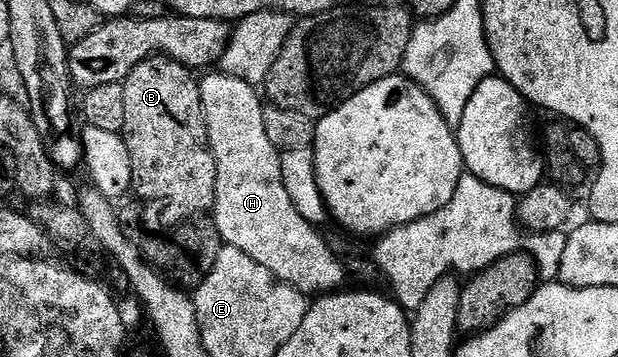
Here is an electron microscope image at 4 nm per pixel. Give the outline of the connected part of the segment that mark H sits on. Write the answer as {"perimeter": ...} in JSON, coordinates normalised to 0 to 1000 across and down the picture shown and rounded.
{"perimeter":[[[346,199],[348,204],[341,204],[337,210],[335,218],[327,218],[327,224],[322,227],[322,275],[325,277],[325,289],[328,291],[328,319],[332,322],[332,345],[335,347],[335,384],[338,392],[341,392],[341,429],[348,440],[348,476],[351,479],[351,524],[348,527],[348,571],[345,577],[345,616],[348,625],[348,633],[351,636],[351,647],[354,650],[356,667],[366,683],[375,686],[377,692],[383,692],[383,703],[396,703],[396,714],[403,714],[403,725],[409,725],[416,737],[422,737],[422,748],[429,748],[434,754],[442,773],[450,782],[450,787],[460,787],[464,798],[472,798],[476,810],[484,812],[485,821],[492,826],[528,826],[531,821],[540,821],[544,815],[553,812],[557,807],[555,798],[555,784],[563,784],[565,768],[560,754],[555,751],[555,737],[553,728],[545,717],[545,709],[540,709],[539,700],[534,697],[532,689],[528,686],[526,678],[523,678],[523,664],[515,639],[511,633],[503,630],[500,622],[495,619],[495,613],[487,605],[487,599],[481,591],[481,580],[474,580],[474,557],[468,557],[468,535],[461,535],[461,513],[458,510],[458,493],[455,490],[455,462],[453,462],[453,448],[455,448],[455,431],[451,420],[445,417],[442,412],[442,401],[435,401],[435,378],[429,378],[429,333],[426,331],[426,308],[429,303],[427,286],[422,280],[419,286],[419,272],[416,263],[416,249],[414,241],[405,238],[403,232],[396,232],[390,221],[383,221],[382,216],[372,216],[371,207],[362,204],[359,199]]]}

